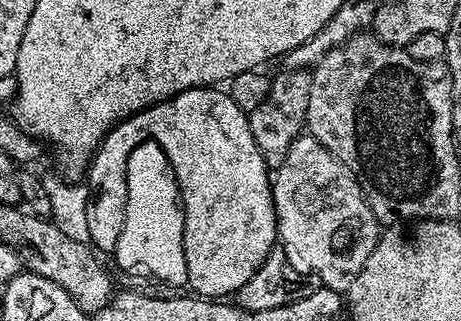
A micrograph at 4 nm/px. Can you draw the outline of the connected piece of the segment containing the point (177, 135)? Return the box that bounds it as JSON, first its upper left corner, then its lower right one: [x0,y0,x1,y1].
[87,87,278,298]

